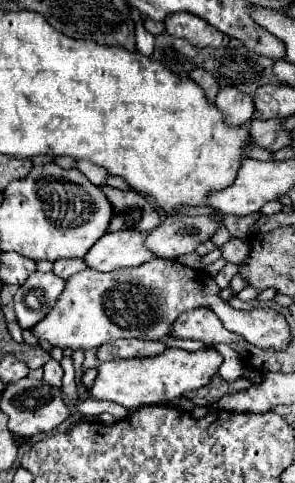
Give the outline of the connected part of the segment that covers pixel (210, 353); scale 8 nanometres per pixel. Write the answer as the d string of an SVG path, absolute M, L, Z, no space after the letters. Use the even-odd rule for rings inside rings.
M169 348L153 358L129 358L111 360L99 366L99 374L89 388L91 398L109 400L125 406L127 410L137 410L147 404L165 404L177 396L199 390L211 376L219 370L223 356L215 348L203 348L197 352L185 352L179 348Z

